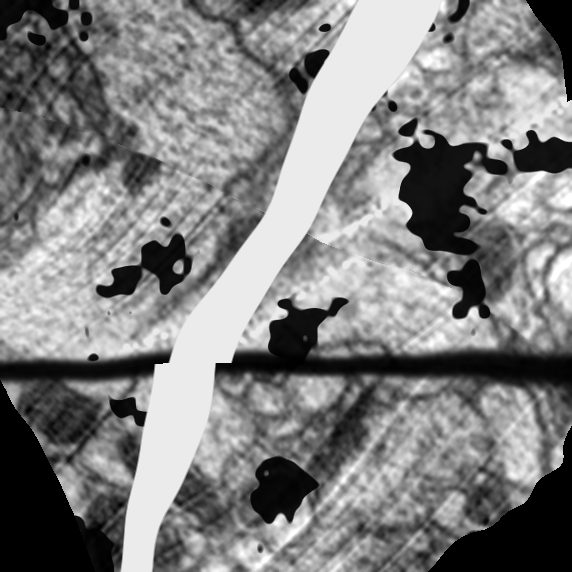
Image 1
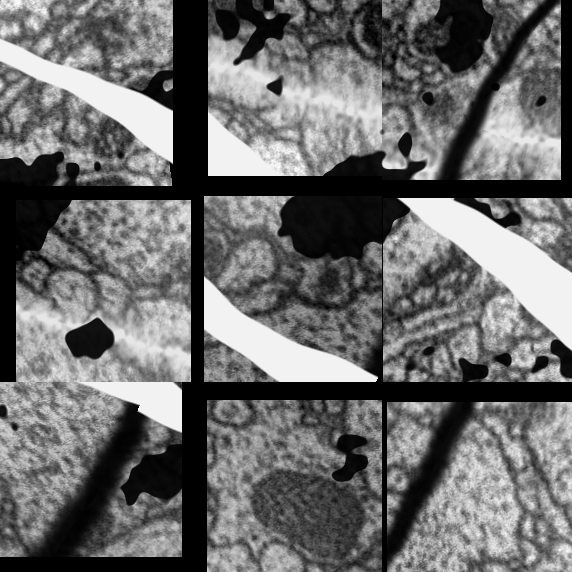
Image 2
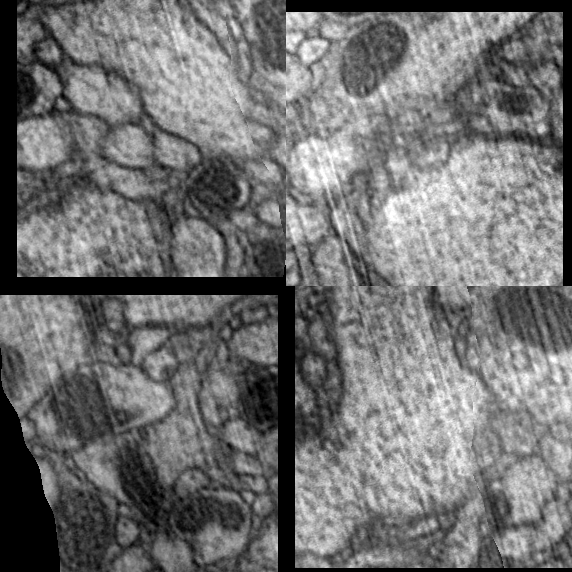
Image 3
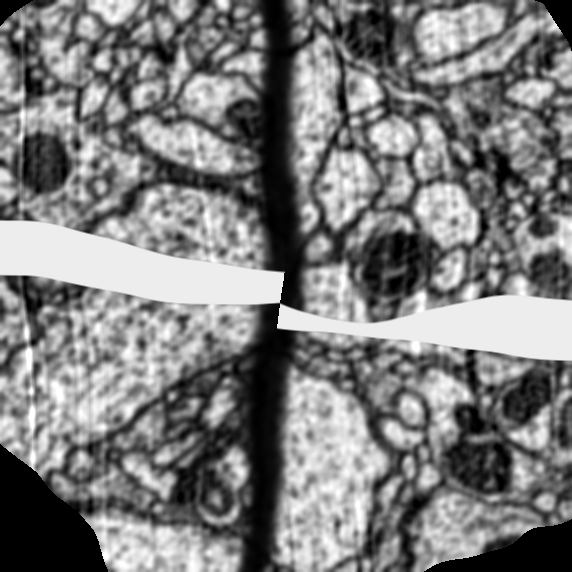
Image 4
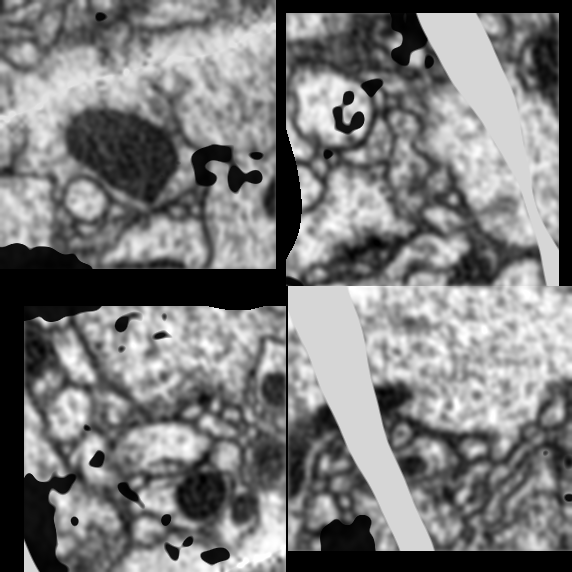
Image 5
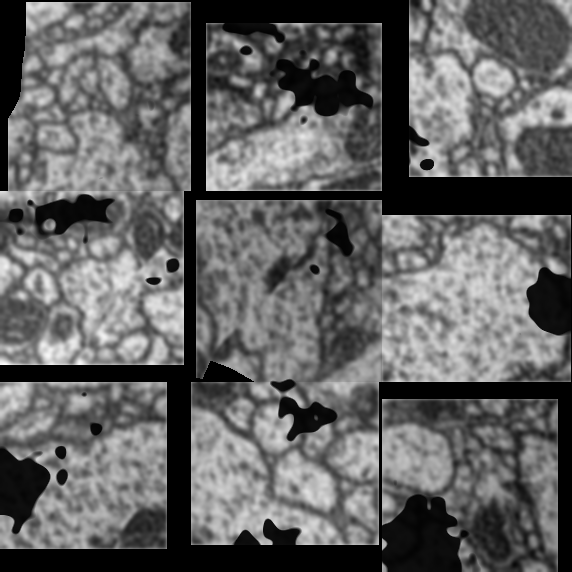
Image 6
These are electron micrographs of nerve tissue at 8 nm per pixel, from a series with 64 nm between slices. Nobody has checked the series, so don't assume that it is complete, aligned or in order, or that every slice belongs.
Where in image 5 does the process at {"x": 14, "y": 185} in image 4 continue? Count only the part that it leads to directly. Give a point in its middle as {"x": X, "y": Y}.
{"x": 84, "y": 198}

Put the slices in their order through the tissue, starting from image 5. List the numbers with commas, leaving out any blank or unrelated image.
5, 2, 6, 1, 3, 4

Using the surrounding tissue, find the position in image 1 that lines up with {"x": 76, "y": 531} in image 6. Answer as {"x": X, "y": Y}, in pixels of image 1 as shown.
{"x": 154, "y": 131}

